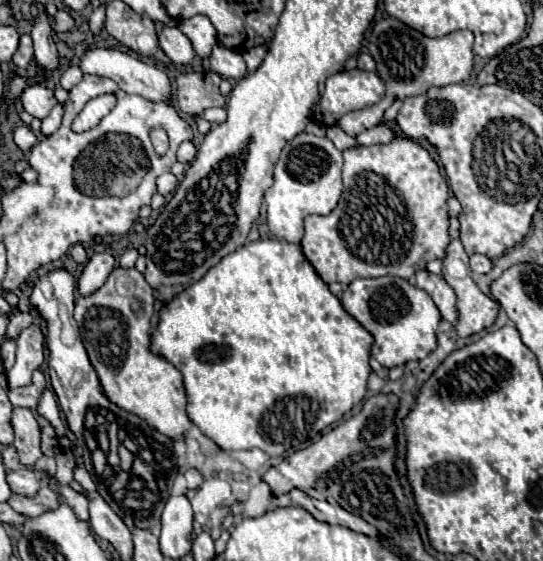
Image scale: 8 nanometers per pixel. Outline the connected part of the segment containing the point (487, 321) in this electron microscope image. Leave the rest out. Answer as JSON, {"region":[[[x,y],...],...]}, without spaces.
{"region":[[[451,240],[451,244],[447,246],[447,254],[443,258],[443,278],[447,280],[447,284],[455,290],[457,294],[457,312],[459,312],[459,318],[457,318],[457,324],[455,324],[455,330],[461,338],[467,338],[471,334],[477,334],[485,328],[491,328],[497,320],[497,314],[499,314],[499,304],[485,296],[477,284],[471,280],[471,270],[469,270],[469,256],[467,252],[463,250],[463,244],[459,240]]]}

